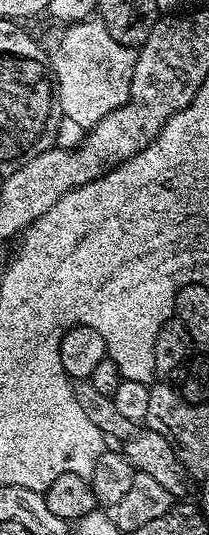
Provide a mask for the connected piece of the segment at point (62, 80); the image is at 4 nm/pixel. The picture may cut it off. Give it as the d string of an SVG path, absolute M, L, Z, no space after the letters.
M98 16L67 25L63 30L62 34L52 31L42 42L55 75L59 113L89 130L102 117L130 100L137 51L116 42Z

